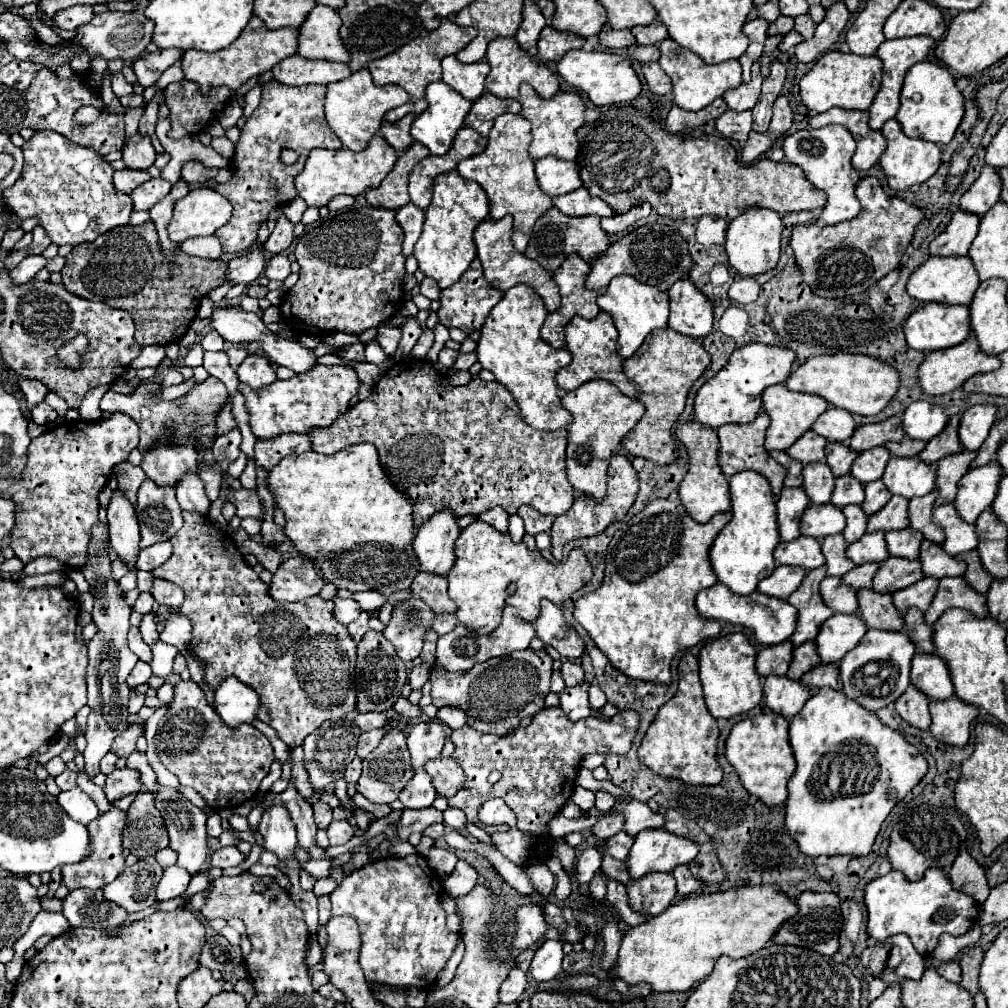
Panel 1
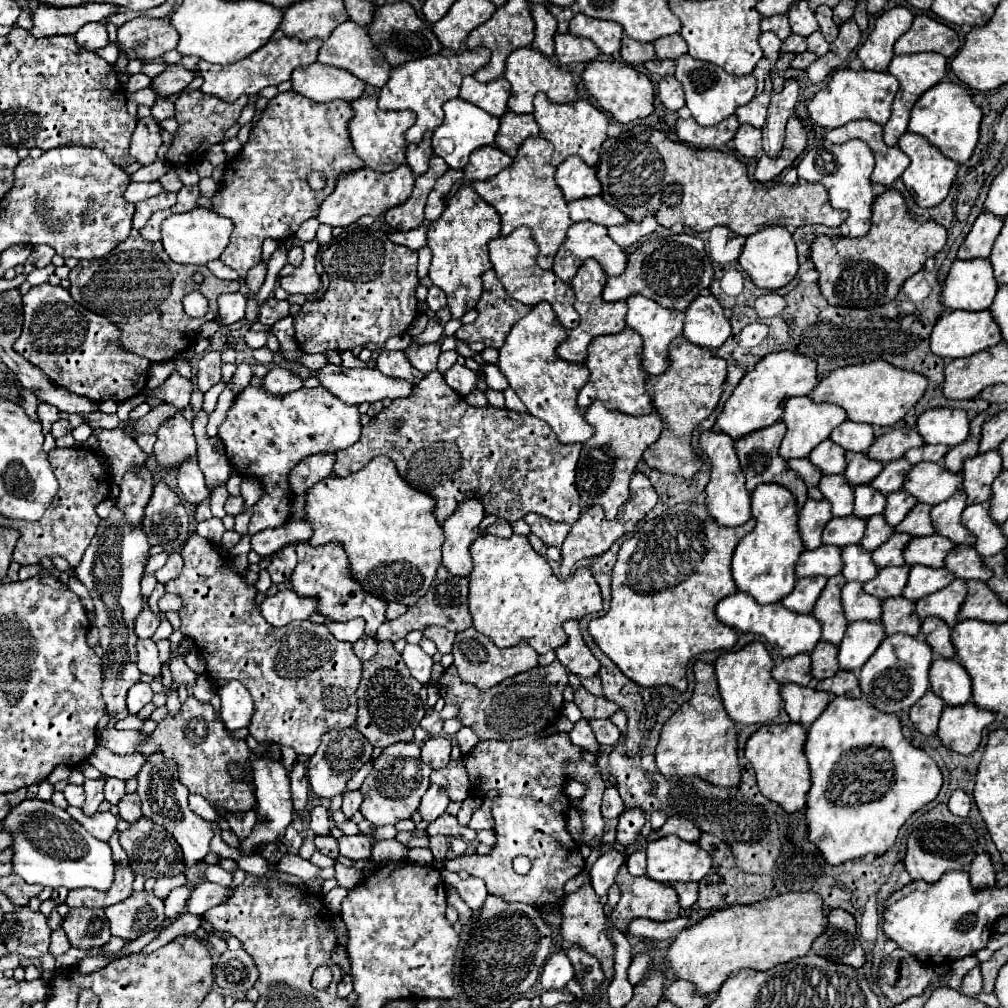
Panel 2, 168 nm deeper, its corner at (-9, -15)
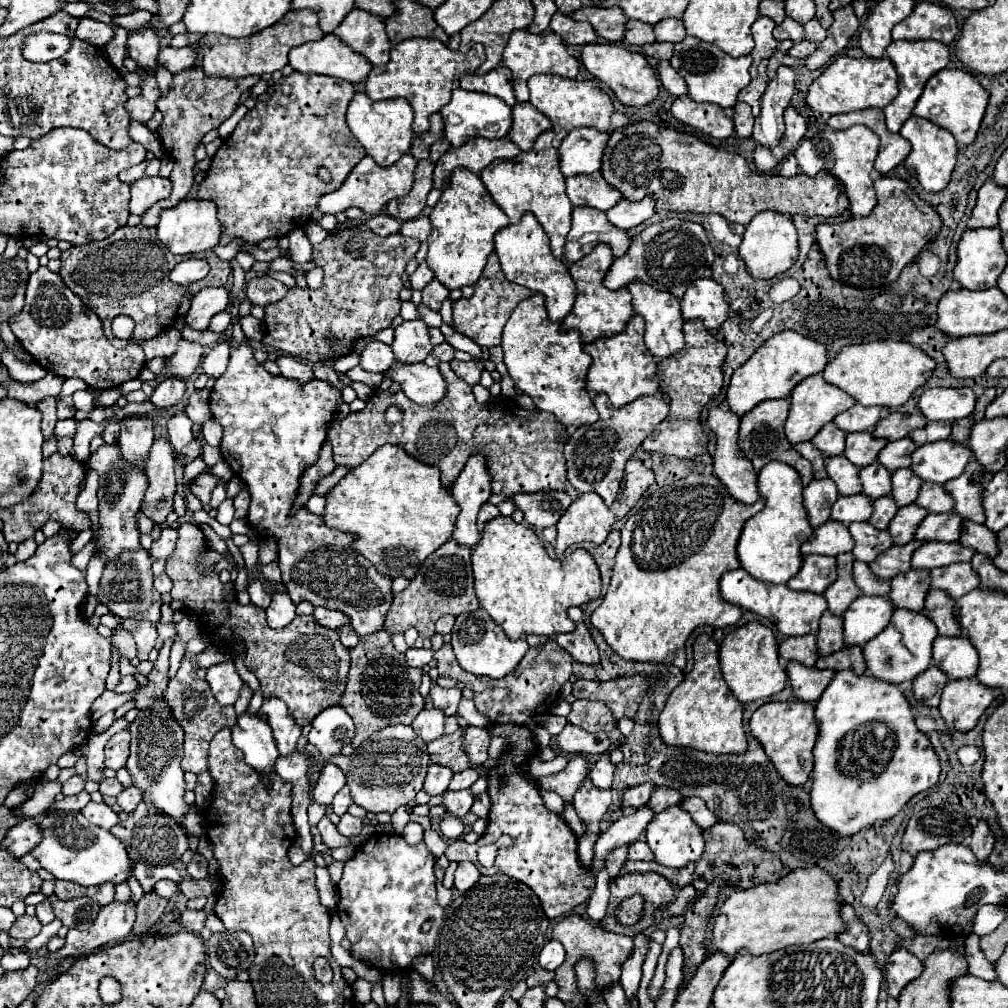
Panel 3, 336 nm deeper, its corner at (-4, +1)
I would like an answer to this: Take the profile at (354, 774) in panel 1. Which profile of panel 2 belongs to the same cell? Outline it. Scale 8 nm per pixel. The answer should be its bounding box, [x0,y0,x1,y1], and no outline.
[341,790,363,818]

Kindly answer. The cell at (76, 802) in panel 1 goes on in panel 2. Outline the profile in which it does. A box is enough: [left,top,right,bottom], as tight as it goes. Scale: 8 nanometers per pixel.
[65,806,117,842]

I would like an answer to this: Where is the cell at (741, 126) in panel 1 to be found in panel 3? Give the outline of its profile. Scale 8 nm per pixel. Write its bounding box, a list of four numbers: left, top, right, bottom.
[734,102,754,138]

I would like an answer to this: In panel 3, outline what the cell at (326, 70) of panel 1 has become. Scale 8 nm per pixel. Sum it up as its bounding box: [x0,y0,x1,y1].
[290,34,372,84]

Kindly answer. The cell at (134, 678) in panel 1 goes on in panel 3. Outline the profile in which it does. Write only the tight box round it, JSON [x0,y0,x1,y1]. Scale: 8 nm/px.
[114,676,138,694]

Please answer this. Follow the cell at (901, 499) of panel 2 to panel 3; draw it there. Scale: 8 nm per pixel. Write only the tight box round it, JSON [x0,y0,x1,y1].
[890,468,922,508]

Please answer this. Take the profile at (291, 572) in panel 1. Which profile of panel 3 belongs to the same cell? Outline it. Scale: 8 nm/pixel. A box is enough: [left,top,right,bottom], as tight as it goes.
[266,592,296,628]

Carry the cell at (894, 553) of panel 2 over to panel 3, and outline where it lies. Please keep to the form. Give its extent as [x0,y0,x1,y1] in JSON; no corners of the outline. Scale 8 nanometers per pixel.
[888,504,928,544]

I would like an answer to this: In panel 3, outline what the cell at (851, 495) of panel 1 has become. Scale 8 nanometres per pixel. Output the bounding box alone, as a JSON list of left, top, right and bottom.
[860,462,892,500]

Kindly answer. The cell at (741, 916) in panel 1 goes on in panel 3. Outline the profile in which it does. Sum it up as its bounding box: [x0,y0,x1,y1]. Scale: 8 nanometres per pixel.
[712,868,844,958]

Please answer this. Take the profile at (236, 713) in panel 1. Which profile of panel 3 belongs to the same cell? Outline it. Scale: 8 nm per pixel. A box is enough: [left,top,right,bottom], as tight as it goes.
[206,660,244,706]

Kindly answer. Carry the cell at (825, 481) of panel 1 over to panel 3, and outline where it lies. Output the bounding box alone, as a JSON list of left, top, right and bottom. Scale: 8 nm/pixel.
[826,456,862,496]

